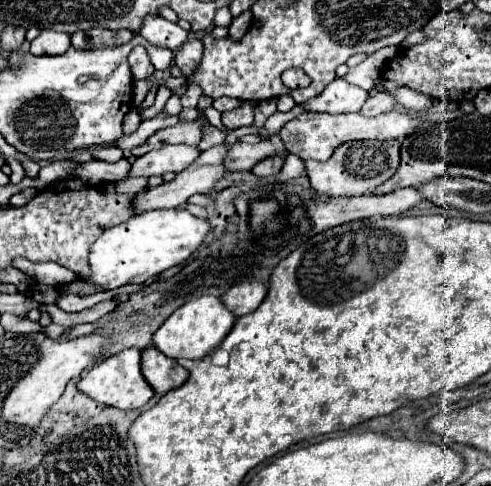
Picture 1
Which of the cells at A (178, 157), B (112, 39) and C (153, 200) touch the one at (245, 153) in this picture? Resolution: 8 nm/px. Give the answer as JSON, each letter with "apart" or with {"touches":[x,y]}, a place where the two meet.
{"A":"apart","B":"apart","C":{"touches":[224,160]}}

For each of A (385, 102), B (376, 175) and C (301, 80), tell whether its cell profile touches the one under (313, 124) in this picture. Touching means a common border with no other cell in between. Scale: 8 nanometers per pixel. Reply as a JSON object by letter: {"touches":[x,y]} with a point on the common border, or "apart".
{"A":{"touches":[374,115]},"B":{"touches":[349,141]},"C":"apart"}

